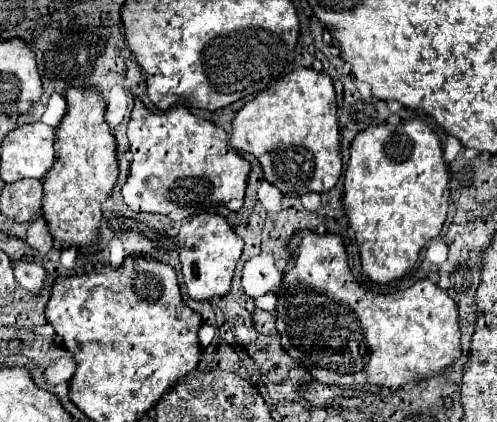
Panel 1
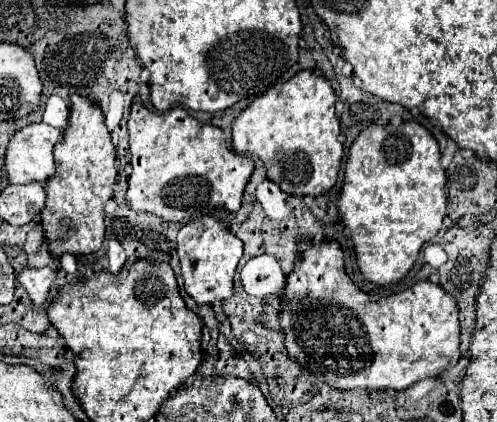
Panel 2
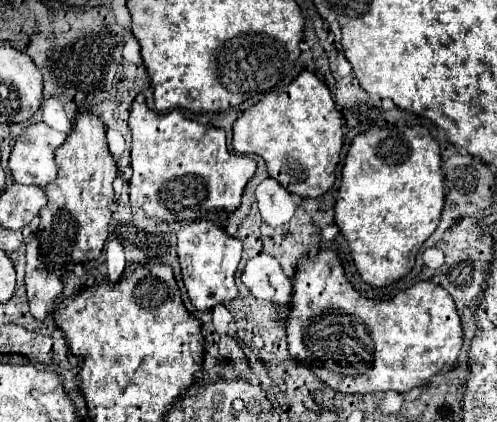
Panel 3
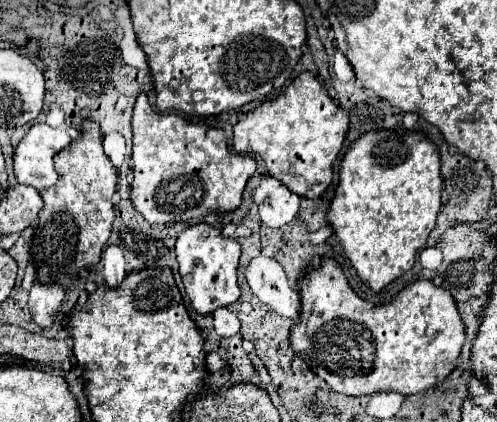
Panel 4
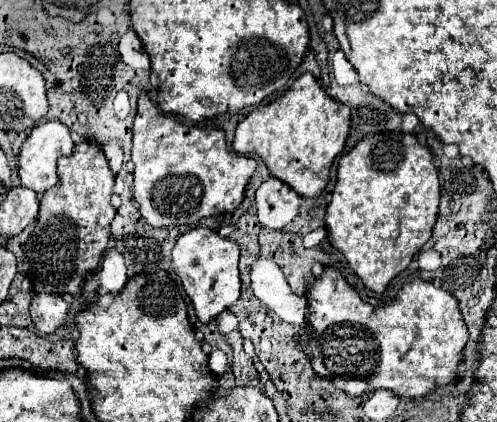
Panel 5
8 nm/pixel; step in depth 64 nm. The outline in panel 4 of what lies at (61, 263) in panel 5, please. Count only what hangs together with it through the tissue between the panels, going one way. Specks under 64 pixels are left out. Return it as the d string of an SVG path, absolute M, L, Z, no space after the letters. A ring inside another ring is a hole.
M84 120L80 136L66 150L60 150L54 162L60 178L52 188L42 192L44 208L40 210L40 224L34 230L32 252L38 282L70 288L78 280L80 268L90 268L100 262L100 254L110 238L114 222L112 194L116 192L118 170L104 154L100 126L92 120Z

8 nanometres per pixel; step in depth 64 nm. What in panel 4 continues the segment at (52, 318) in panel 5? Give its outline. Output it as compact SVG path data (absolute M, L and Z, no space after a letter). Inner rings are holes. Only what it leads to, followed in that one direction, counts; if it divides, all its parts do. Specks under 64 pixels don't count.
M34 282L28 294L28 306L30 306L34 322L40 328L52 326L58 310L62 308L62 300L64 300L64 290L56 288L56 284L46 286L46 284Z

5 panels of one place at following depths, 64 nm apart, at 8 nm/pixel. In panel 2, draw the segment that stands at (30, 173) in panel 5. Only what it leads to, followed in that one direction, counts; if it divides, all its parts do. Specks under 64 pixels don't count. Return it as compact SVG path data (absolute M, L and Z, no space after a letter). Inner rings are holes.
M38 122L38 124L28 124L22 130L14 132L8 146L6 146L6 156L4 156L4 168L10 184L26 184L26 182L40 182L44 184L52 174L54 174L54 154L52 148L56 142L62 140L62 132Z

